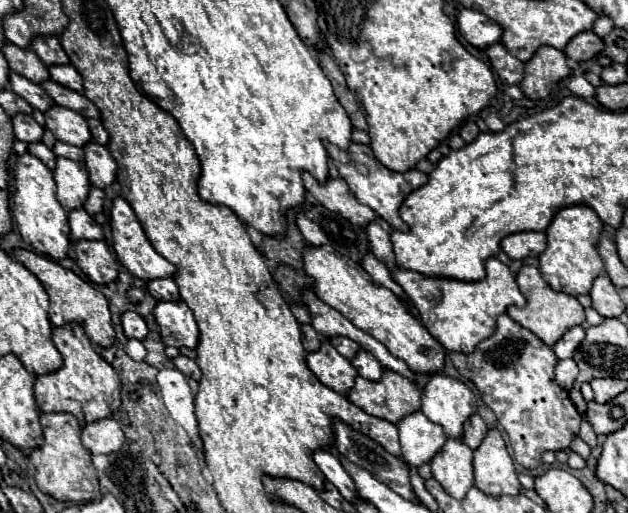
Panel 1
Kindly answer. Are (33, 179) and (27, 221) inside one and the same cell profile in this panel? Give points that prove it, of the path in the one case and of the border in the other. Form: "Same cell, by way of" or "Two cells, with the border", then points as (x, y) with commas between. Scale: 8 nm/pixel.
Same cell, by way of (32, 201)

